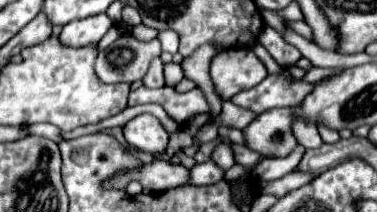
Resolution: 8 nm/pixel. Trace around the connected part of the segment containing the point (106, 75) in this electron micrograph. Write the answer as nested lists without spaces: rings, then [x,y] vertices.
[[[125,35],[97,55],[95,73],[107,85],[133,83],[145,75],[149,61],[159,53],[161,45],[157,39],[141,43],[133,35]]]

